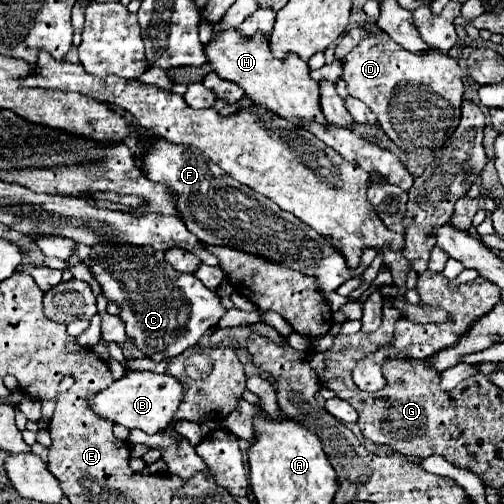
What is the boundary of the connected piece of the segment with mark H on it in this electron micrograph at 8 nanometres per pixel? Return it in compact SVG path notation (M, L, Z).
M236 28L214 32L212 40L206 44L204 54L212 72L224 80L240 84L240 88L260 106L272 110L274 114L288 118L292 124L302 126L304 120L314 120L324 124L324 114L320 112L320 92L318 82L310 78L310 68L296 54L286 54L284 58L274 58L266 38L258 32L252 38L242 36Z

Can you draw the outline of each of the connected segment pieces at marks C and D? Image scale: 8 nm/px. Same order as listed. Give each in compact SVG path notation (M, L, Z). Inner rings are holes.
M98 244L92 246L92 252L94 252L92 270L96 274L96 280L100 282L108 300L118 302L122 306L120 318L126 324L126 334L136 340L136 346L140 346L140 350L148 358L162 360L182 354L186 348L196 346L198 340L210 328L214 328L216 322L226 314L226 308L212 290L208 290L194 274L176 272L164 260L164 254L154 248L136 248L132 244Z
M364 24L364 30L368 30L368 36L362 38L360 44L342 60L342 78L348 84L348 94L362 100L378 116L378 124L398 148L414 154L430 154L432 150L440 148L448 136L452 136L456 124L460 122L464 84L458 60L438 52L436 48L428 52L406 52L378 24Z

